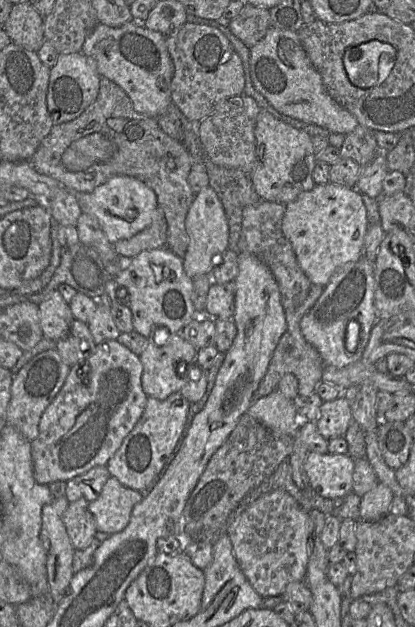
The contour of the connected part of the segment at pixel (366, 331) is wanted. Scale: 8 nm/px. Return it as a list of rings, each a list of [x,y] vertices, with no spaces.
[[[361,257],[340,267],[330,278],[321,296],[302,318],[300,327],[325,365],[345,367],[362,359],[371,330],[380,315],[374,305],[375,261]]]

